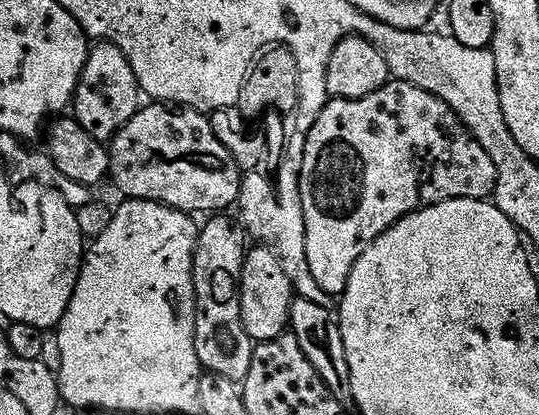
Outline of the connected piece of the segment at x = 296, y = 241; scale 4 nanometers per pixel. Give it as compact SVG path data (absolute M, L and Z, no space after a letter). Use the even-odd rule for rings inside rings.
M251 170L241 178L236 207L237 210L240 209L238 215L245 232L258 240L255 242L275 250L297 296L333 310L336 305L335 298L319 287L306 258L305 215L302 211L300 180L292 179L288 185L282 185L284 181L276 181L275 187L275 184L272 181L270 183L262 174L259 170ZM277 194L284 196L284 205L280 204Z

